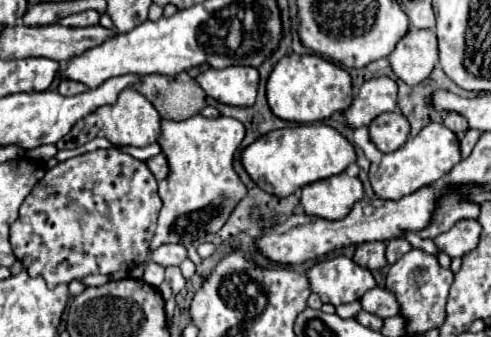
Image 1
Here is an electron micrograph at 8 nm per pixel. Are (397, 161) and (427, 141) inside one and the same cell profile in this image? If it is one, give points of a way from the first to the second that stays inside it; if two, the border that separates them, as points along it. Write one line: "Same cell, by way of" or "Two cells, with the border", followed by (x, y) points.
Same cell, by way of (412, 151)

